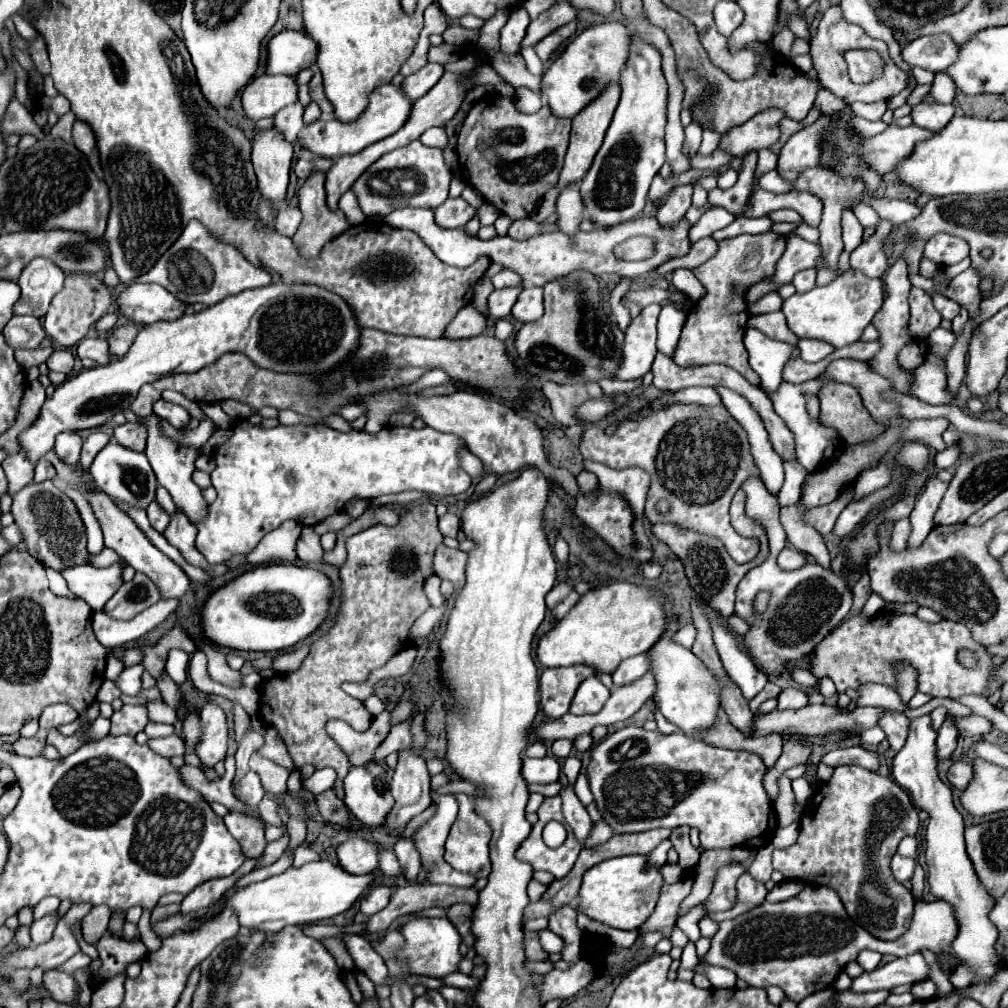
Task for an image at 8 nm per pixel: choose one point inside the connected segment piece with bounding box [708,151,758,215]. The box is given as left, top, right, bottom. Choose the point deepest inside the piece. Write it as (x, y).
(736, 198)

